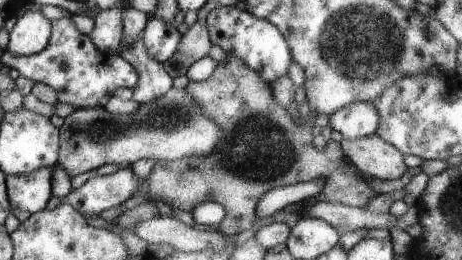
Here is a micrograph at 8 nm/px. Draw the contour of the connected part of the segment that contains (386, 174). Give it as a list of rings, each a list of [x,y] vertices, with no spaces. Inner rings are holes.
[[[376,134],[353,140],[343,138],[339,145],[345,157],[364,176],[391,181],[405,173],[402,152]]]

